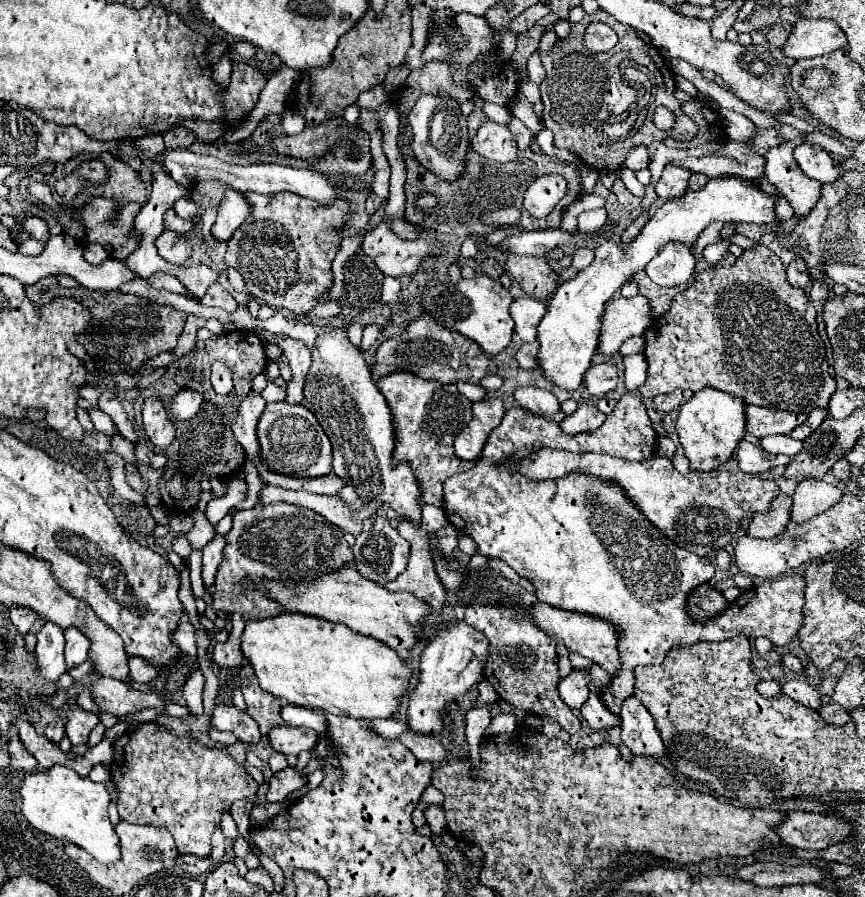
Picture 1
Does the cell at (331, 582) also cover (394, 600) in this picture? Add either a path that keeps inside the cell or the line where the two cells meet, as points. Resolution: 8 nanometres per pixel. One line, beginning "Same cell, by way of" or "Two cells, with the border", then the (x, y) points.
Same cell, by way of (347, 589)

